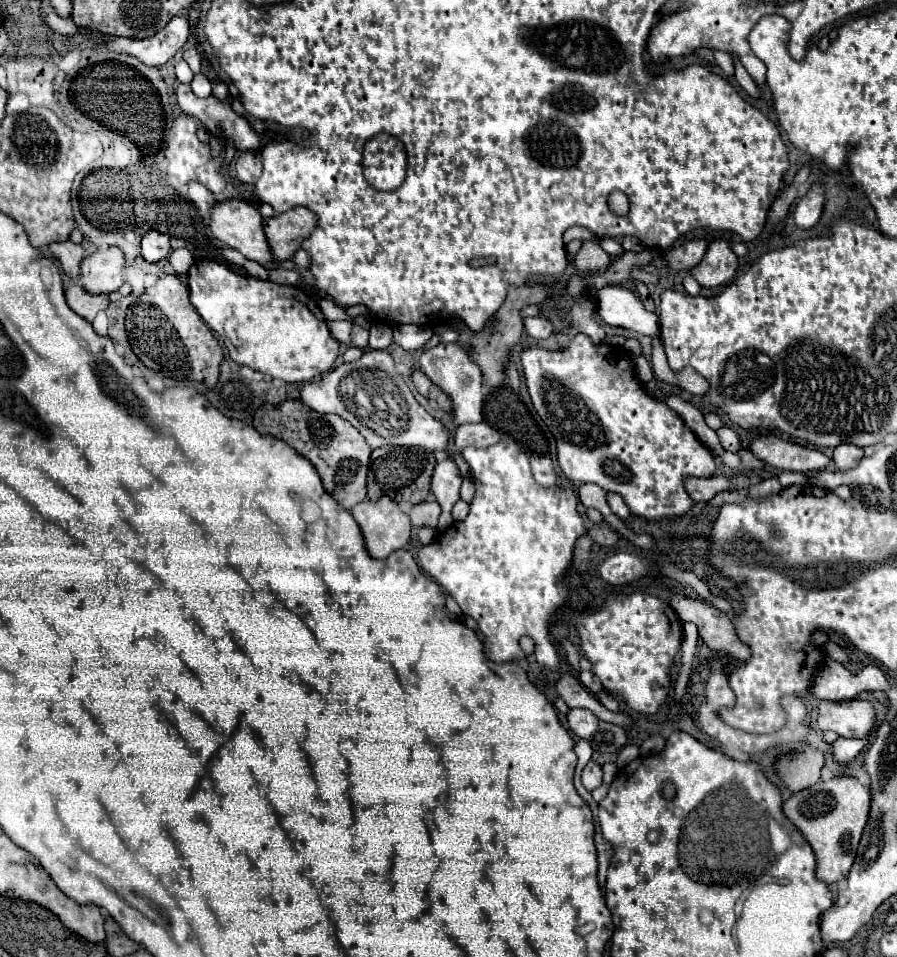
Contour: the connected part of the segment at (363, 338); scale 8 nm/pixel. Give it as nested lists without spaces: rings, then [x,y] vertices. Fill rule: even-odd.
[[[353,325],[353,331],[351,331],[351,345],[355,347],[361,347],[361,349],[367,349],[367,343],[369,343],[369,331],[359,327],[359,325]]]

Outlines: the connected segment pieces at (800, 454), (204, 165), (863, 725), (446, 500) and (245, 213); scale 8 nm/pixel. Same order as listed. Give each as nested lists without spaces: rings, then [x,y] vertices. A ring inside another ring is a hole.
[[[775,435],[757,437],[751,441],[751,451],[757,459],[779,471],[797,471],[797,473],[819,473],[829,465],[829,457],[817,449],[807,449],[789,441],[783,441]]]
[[[181,115],[168,125],[167,129],[165,129],[165,137],[163,137],[162,151],[166,158],[169,159],[167,168],[169,175],[175,175],[181,183],[199,181],[207,189],[211,189],[213,193],[223,191],[223,187],[225,187],[225,179],[223,179],[223,173],[221,173],[223,157],[211,159],[211,149],[209,149],[209,145],[205,145],[205,143],[201,143],[197,139],[197,127],[193,125],[191,117]]]
[[[851,699],[839,703],[819,703],[817,727],[821,731],[835,731],[847,739],[867,739],[875,727],[875,707],[865,699]]]
[[[453,459],[439,461],[431,479],[431,493],[435,495],[437,503],[441,505],[441,519],[439,519],[439,529],[447,529],[453,519],[451,519],[451,509],[459,501],[459,489],[461,489],[461,475]]]
[[[227,199],[219,207],[213,209],[213,213],[211,213],[211,225],[209,227],[211,227],[213,235],[219,241],[223,241],[229,247],[241,251],[247,259],[257,261],[259,265],[263,265],[267,269],[273,267],[275,259],[273,259],[269,243],[267,243],[267,237],[263,233],[263,217],[261,217],[261,213],[253,205],[249,205],[249,203],[241,201],[241,199]]]

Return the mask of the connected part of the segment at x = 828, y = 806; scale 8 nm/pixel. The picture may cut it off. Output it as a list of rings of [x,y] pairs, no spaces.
[[[841,775],[829,781],[819,781],[809,789],[803,789],[791,795],[783,803],[783,811],[791,819],[791,823],[803,833],[803,837],[811,843],[817,857],[817,877],[825,883],[837,883],[847,879],[849,867],[855,861],[857,845],[869,817],[869,801],[871,793],[863,787],[855,777]]]

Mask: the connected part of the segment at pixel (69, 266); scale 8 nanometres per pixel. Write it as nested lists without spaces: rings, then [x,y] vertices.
[[[63,241],[63,243],[49,245],[49,249],[61,261],[61,267],[67,277],[71,277],[71,279],[81,277],[81,261],[85,257],[83,245],[75,245],[73,241]]]

